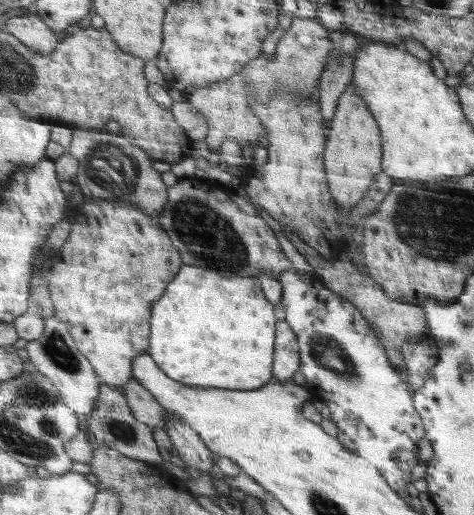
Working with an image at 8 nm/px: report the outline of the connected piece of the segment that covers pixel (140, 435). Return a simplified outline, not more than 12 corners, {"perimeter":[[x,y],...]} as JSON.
{"perimeter":[[103,383],[84,427],[99,442],[133,459],[162,465],[155,429],[137,419],[118,387]]}

